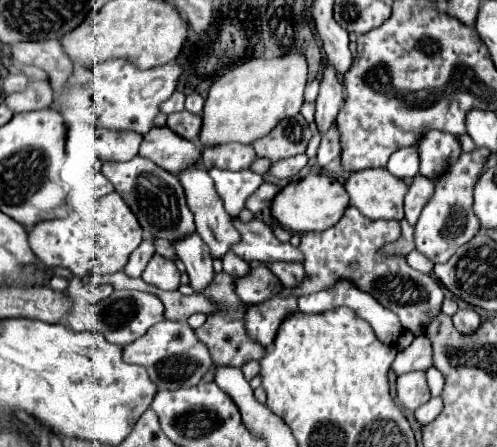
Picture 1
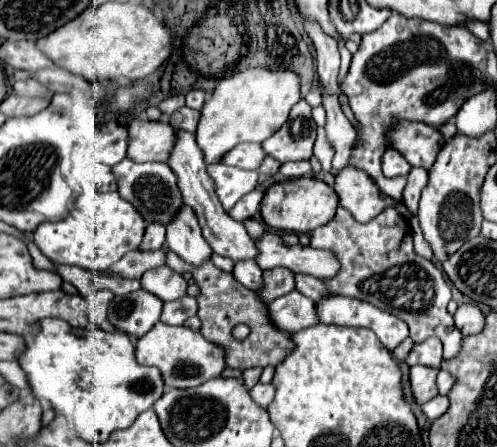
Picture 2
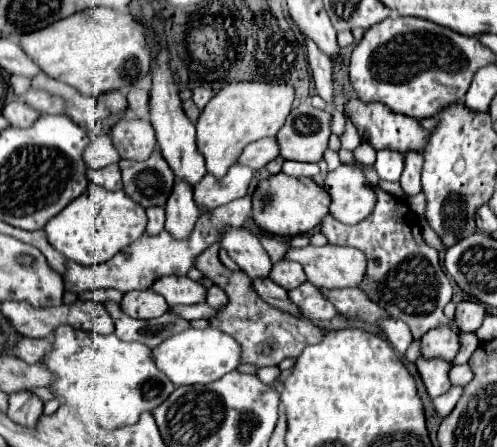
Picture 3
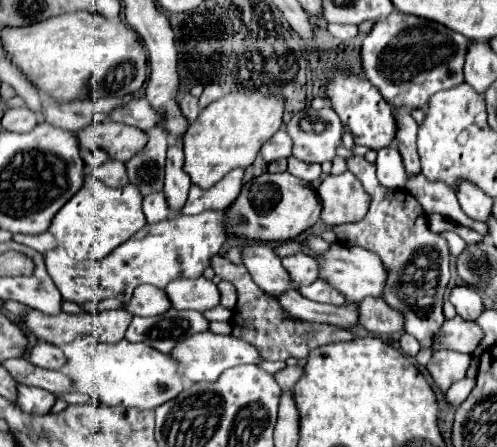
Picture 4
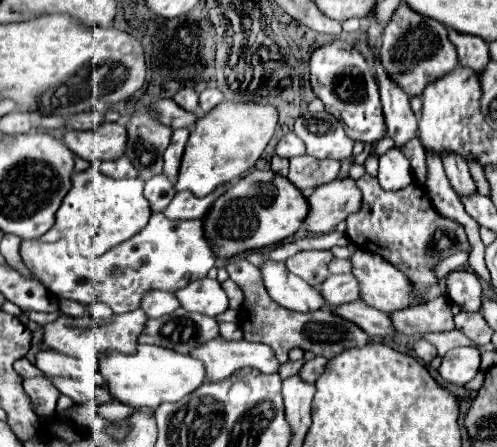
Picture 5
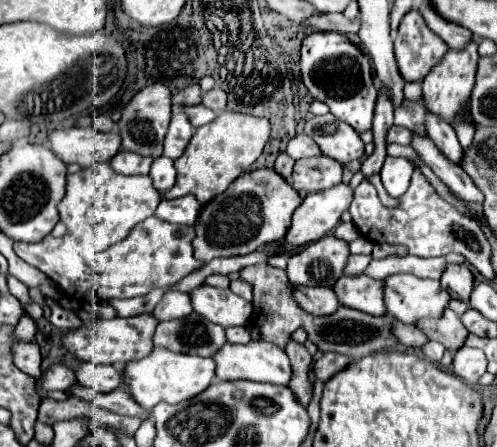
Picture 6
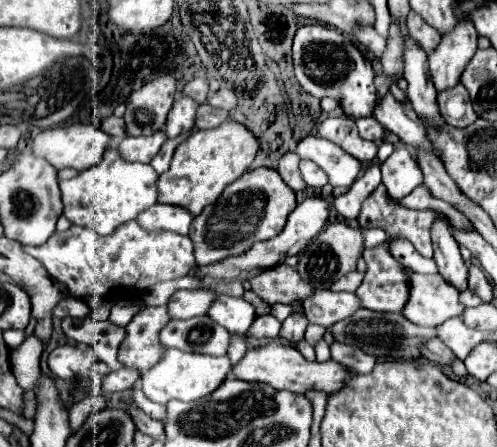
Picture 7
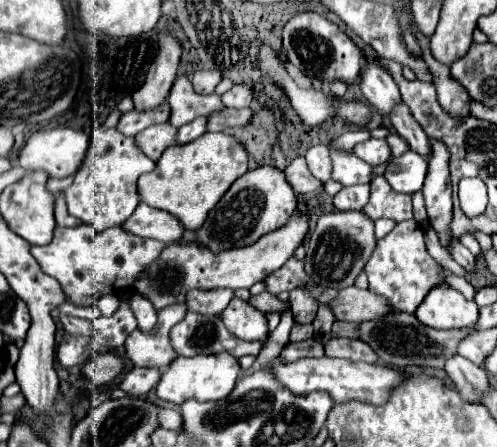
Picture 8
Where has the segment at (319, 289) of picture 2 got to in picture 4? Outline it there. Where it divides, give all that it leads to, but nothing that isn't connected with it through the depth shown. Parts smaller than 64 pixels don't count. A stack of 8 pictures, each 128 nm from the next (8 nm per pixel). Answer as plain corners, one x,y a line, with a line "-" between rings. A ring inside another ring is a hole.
364,298
354,302
360,312
360,324
372,334
392,334
402,332
402,314
392,310
382,298

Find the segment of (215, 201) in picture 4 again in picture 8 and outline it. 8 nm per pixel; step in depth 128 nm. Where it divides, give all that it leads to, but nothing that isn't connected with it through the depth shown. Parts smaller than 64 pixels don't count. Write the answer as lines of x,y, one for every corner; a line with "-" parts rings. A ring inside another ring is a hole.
140,204
134,214
124,222
124,228
136,236
154,238
160,242
180,240
184,232
180,232
180,224
168,216
168,212
156,212
156,208
148,208
148,204

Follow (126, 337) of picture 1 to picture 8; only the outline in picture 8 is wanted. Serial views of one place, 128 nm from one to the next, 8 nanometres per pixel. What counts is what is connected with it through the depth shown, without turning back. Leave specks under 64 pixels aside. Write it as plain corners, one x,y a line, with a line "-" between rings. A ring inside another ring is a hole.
230,288
222,290
190,290
186,296
188,312
200,314
220,314
228,302
232,300
234,292

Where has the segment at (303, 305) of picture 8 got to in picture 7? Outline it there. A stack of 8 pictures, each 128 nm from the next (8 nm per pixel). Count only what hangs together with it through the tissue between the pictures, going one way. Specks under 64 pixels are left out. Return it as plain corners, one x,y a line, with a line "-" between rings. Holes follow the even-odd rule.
292,314
288,316
284,322
282,322
282,328
280,328
280,338
288,340
290,344
296,344
300,340
304,340
304,330
308,326
308,320
300,314

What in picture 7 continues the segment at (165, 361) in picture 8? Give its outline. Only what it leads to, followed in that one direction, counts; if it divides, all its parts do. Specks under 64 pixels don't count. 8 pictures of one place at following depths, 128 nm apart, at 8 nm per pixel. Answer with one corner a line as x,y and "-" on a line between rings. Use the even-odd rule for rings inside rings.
146,306
126,326
126,338
118,348
118,360
132,370
150,370
164,354
158,332
168,322
166,306

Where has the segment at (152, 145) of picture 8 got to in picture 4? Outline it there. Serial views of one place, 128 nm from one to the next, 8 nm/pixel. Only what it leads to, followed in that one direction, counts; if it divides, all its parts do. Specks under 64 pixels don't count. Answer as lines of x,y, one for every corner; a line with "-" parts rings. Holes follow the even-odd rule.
108,160
106,164
102,164
100,168
94,170
94,174
108,186
112,188
122,188
124,184
128,184
128,176
126,176
126,166
118,160

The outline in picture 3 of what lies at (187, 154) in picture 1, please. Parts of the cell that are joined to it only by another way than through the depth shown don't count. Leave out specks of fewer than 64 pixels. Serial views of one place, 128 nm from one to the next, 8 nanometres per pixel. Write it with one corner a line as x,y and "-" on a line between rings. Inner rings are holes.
122,118
108,134
116,144
120,158
148,160
148,156
156,150
154,128
148,120

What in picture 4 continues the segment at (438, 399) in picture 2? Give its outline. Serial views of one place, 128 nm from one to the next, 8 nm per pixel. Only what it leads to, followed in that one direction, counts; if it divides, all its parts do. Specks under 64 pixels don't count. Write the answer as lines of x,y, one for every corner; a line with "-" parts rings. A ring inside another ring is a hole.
464,378
464,380
456,382
456,384
452,384
452,388
446,390
446,402
450,406
460,406
468,398
472,388
474,388
474,380
472,378

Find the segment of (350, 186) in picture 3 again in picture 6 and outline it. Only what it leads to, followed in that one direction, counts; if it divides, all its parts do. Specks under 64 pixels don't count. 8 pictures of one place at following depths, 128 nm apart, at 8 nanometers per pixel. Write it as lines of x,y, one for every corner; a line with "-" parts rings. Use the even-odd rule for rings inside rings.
348,184
332,186
324,192
308,194
302,206
292,216
292,226
286,234
286,248
304,246
328,236
340,222
342,212
352,202
352,188

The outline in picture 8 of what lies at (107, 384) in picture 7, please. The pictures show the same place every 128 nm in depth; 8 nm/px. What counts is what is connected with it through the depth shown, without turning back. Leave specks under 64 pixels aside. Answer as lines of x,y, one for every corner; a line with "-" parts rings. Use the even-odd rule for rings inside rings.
132,368
124,374
124,378
120,380
118,388
124,390
130,396
144,396
148,394
160,380
160,370
158,368

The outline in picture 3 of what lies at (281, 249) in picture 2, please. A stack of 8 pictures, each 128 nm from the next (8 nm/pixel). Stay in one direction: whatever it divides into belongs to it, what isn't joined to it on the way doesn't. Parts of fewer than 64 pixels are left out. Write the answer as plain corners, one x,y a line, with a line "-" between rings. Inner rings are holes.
326,244
288,248
284,258
302,264
308,282
324,288
354,288
366,272
366,256
360,250
346,246

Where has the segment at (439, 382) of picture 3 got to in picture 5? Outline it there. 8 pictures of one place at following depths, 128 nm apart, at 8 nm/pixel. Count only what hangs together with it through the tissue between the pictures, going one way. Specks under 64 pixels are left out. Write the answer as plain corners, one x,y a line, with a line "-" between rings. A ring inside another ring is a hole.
460,346
446,352
438,372
448,384
462,386
476,376
478,368
480,368
480,352
472,346

